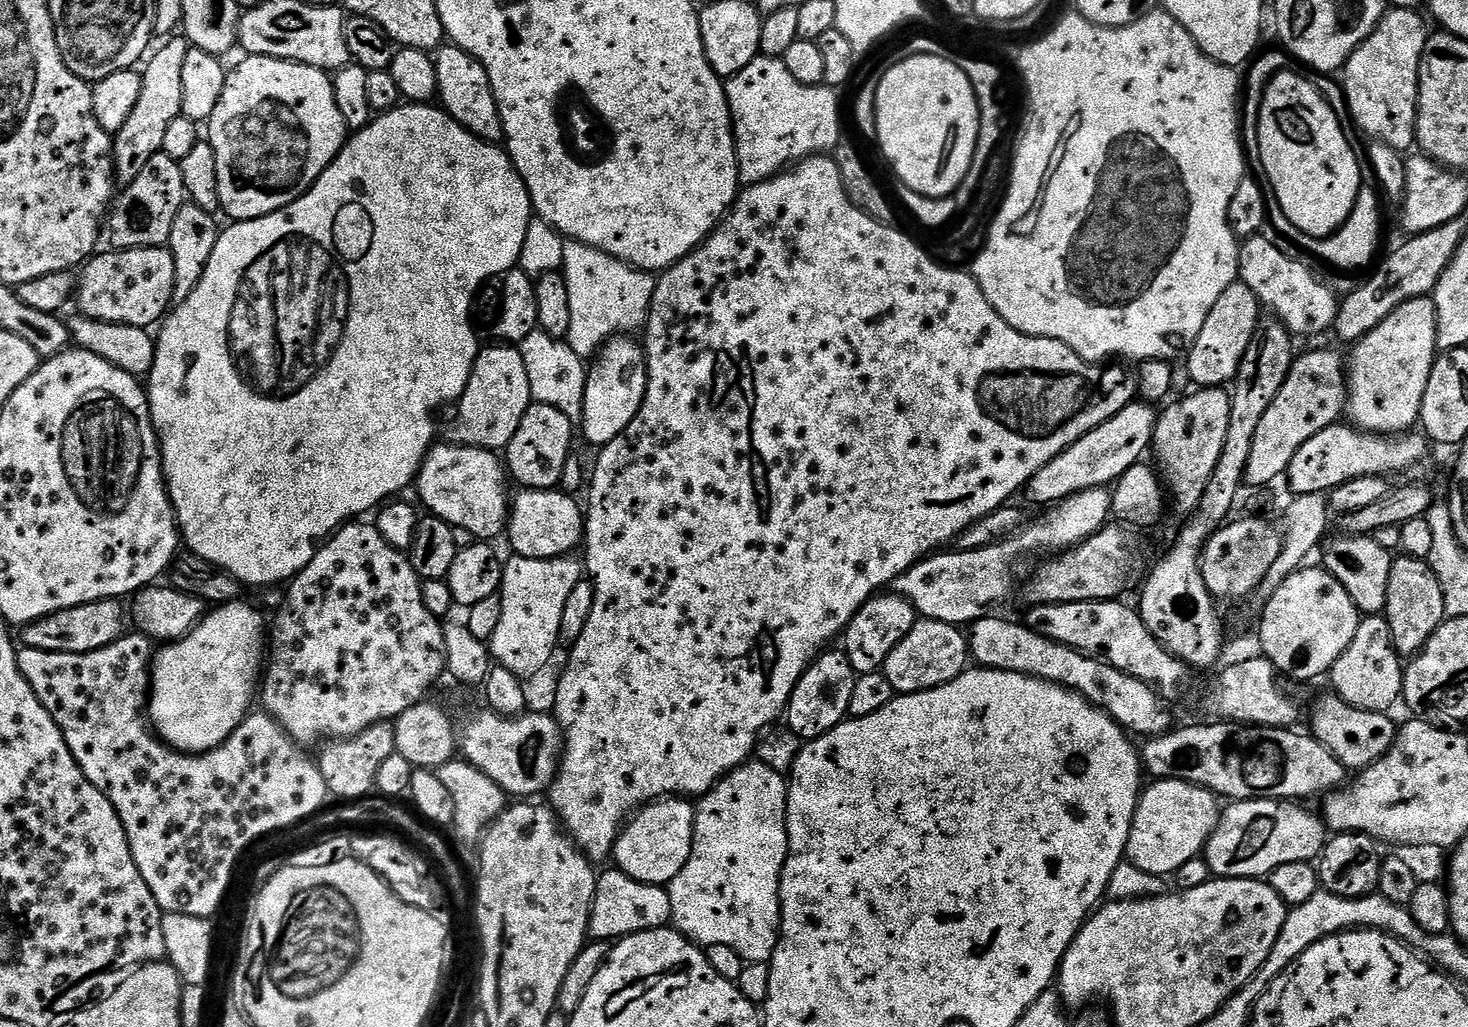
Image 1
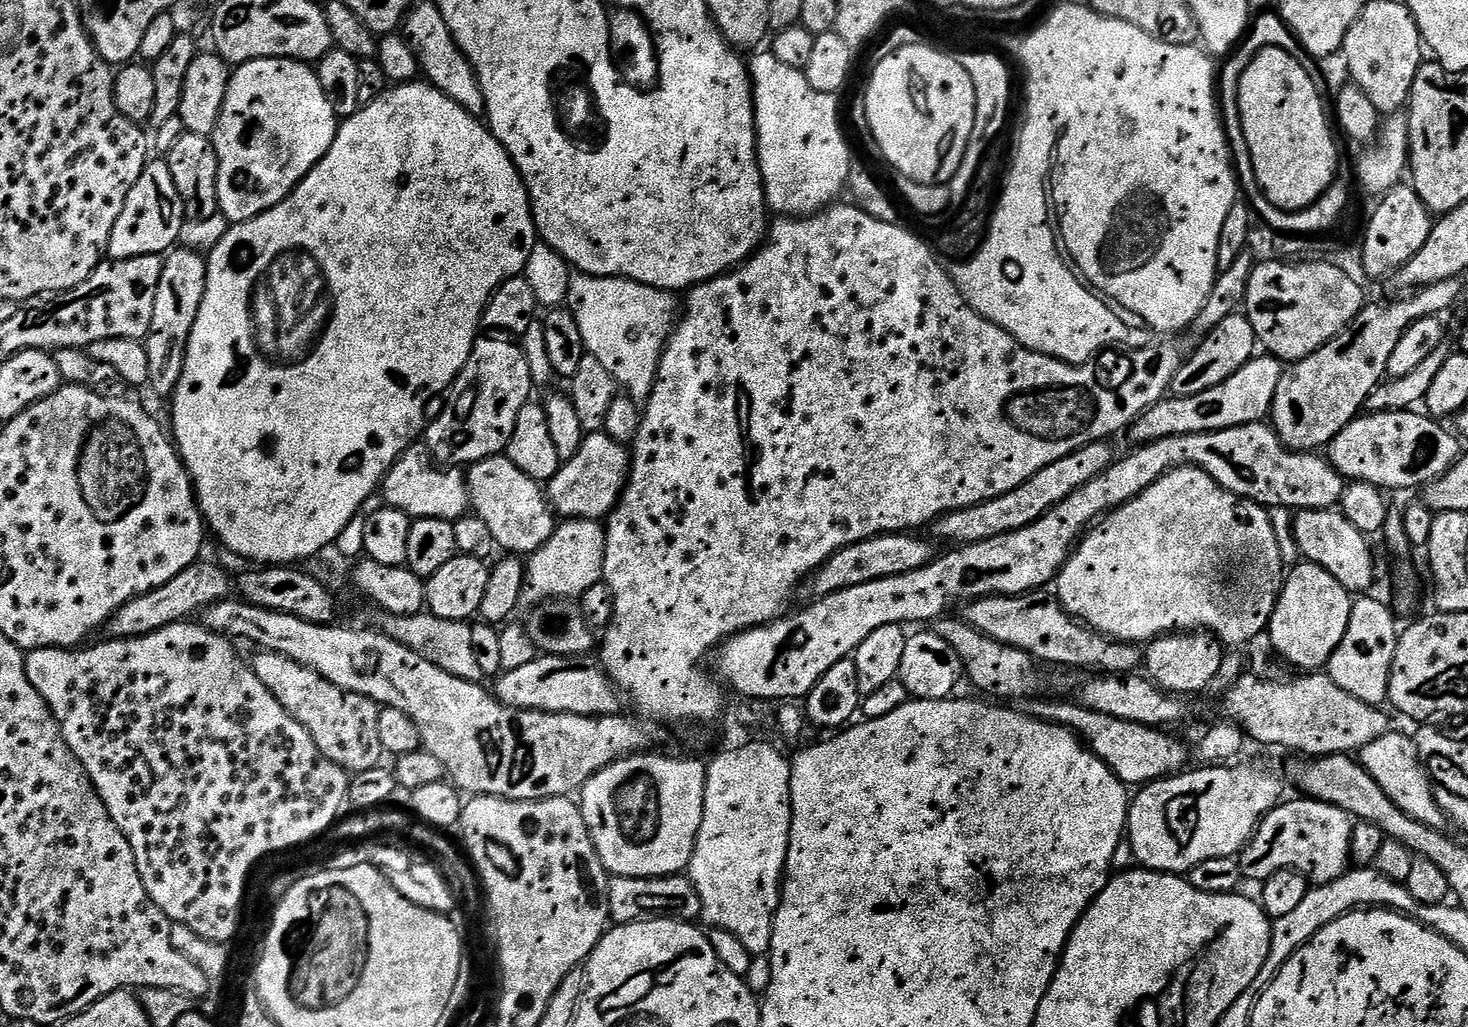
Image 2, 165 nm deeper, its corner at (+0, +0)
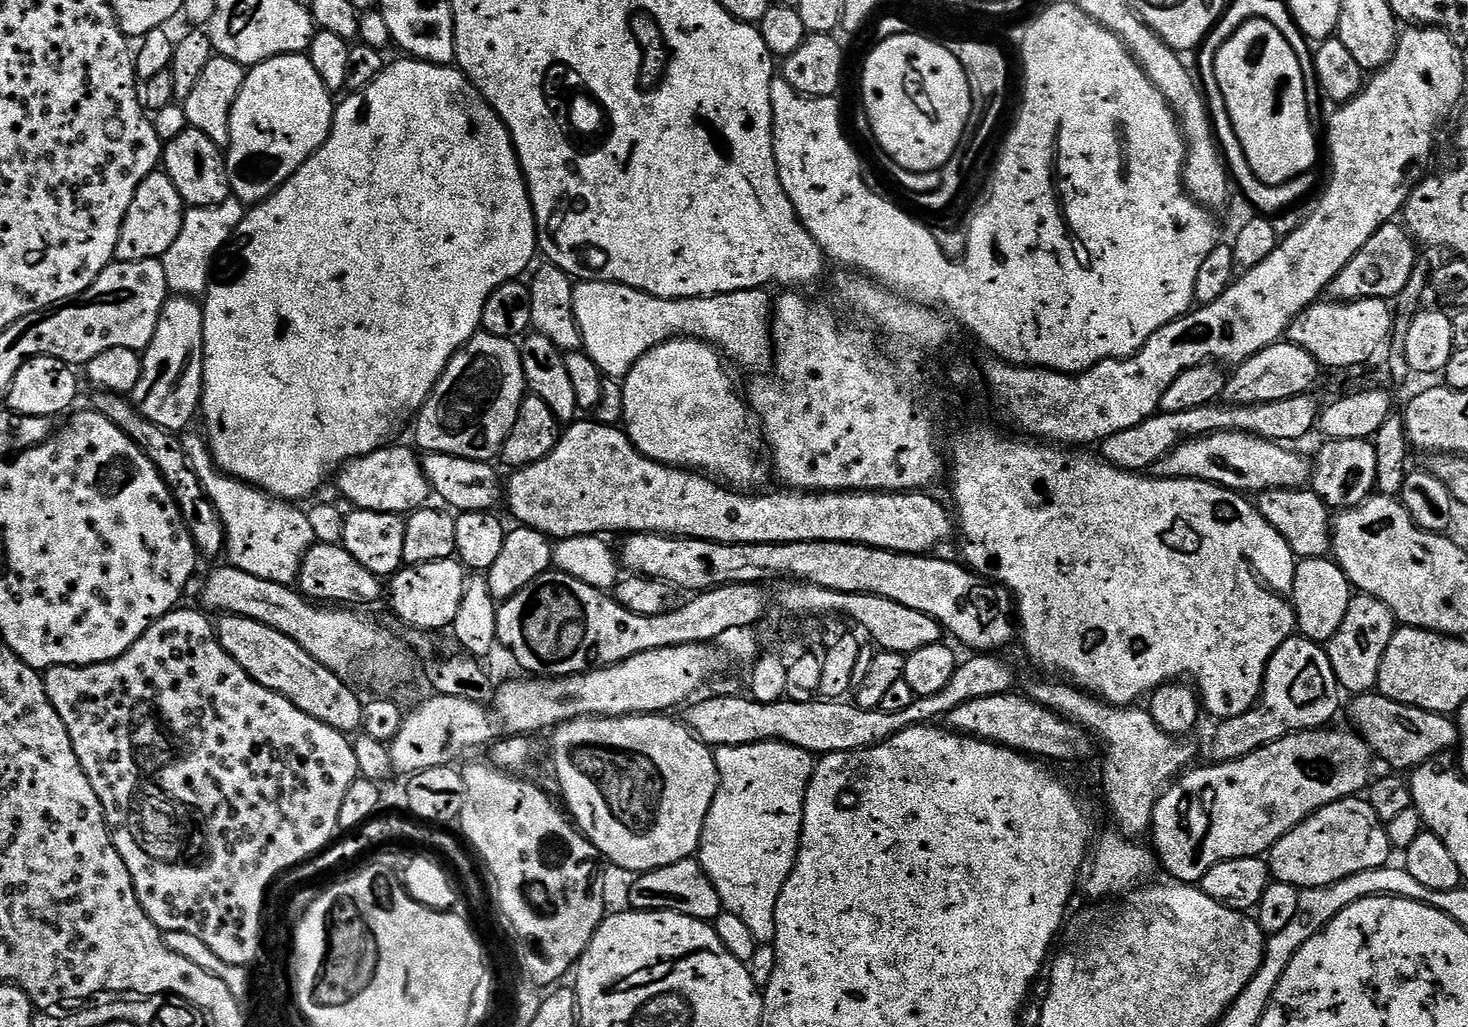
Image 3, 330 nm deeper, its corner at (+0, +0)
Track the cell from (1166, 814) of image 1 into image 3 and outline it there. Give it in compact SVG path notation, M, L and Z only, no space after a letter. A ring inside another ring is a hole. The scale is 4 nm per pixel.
M1332 726L1327 730L1293 732L1234 762L1212 762L1209 768L1193 767L1185 771L1157 800L1152 815L1150 844L1163 871L1165 868L1173 881L1199 885L1210 866L1234 858L1263 857L1286 833L1294 830L1294 826L1307 816L1313 816L1322 806L1359 797L1373 779L1374 753L1355 731L1347 731L1339 732Z

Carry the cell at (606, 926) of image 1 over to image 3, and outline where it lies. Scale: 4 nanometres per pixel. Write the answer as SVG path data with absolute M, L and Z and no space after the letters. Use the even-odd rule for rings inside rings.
M695 859L674 862L674 866L662 866L658 870L639 873L628 888L628 900L638 912L677 912L695 920L711 922L720 915L722 905L718 890L714 890L712 879Z

